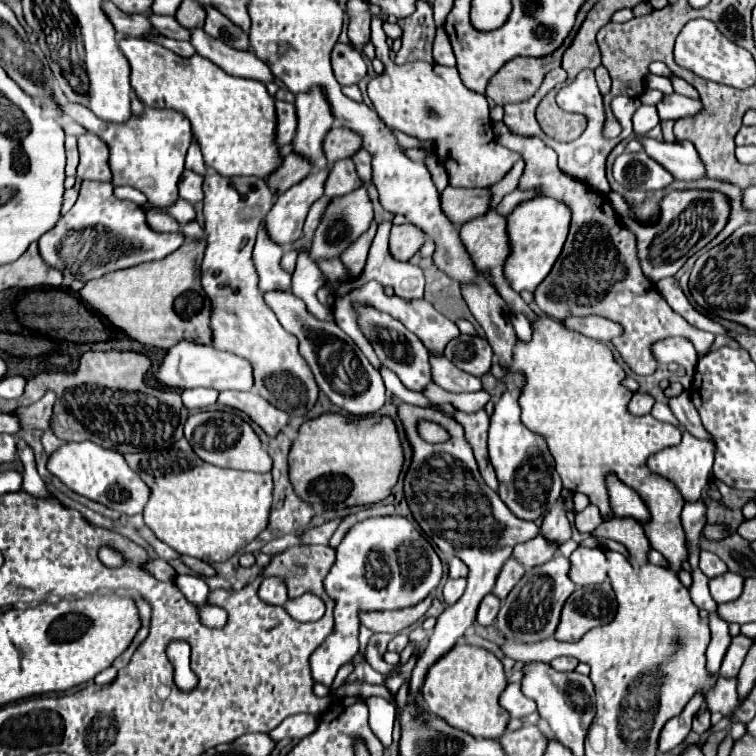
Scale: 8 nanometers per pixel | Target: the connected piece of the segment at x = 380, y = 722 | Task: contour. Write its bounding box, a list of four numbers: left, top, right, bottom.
[367,696,395,746]

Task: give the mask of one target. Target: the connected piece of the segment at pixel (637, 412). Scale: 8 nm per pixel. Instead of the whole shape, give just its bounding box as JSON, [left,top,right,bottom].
[629,392,655,416]

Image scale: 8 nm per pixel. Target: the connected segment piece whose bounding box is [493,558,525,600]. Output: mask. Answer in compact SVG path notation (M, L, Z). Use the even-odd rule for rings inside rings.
M507 560L497 576L497 582L495 582L495 588L493 588L493 596L497 596L499 600L505 600L507 594L513 590L513 586L517 584L517 580L523 576L523 566L521 564L515 564L515 560Z

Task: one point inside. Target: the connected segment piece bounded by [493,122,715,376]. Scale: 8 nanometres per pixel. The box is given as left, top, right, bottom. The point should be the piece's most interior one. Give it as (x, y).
(597, 274)

